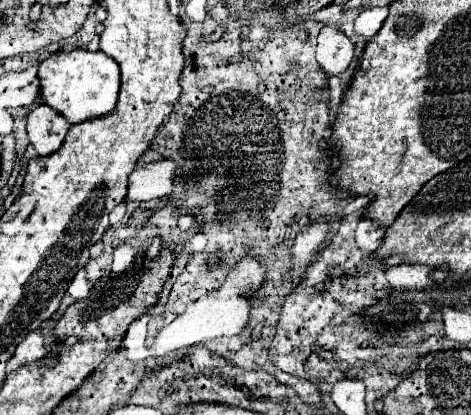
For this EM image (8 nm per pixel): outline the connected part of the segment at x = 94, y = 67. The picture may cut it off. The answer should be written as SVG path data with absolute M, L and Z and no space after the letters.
M74 49L50 53L50 57L40 61L38 81L40 99L54 111L60 111L68 123L80 123L90 117L102 117L114 109L120 87L120 69L118 63L102 51L92 53L88 49Z

